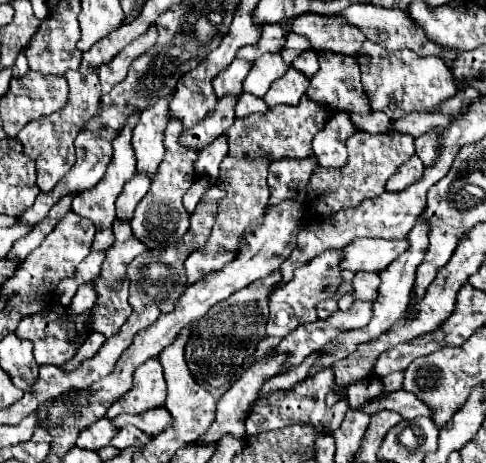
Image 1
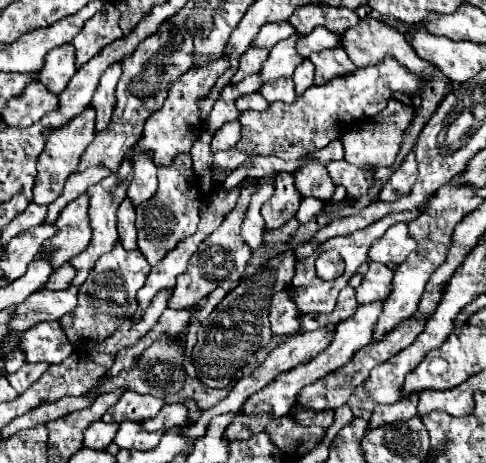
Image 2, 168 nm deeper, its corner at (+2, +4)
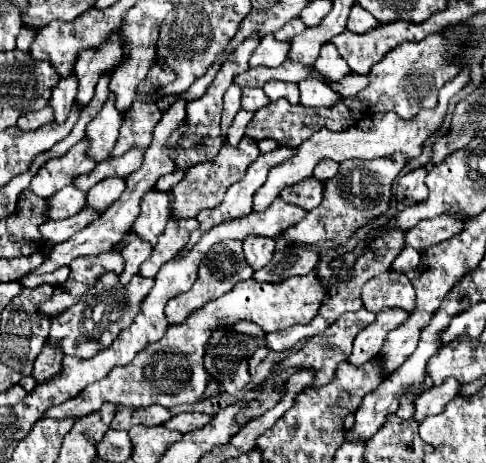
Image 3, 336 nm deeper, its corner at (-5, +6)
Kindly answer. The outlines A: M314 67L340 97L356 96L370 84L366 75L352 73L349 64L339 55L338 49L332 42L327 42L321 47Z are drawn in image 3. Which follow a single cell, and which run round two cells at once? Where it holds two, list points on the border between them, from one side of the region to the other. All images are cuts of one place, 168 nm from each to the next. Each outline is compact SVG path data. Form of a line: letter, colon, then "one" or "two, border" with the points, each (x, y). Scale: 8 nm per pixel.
A: two, border (351, 73), (344, 75), (338, 80), (324, 78)

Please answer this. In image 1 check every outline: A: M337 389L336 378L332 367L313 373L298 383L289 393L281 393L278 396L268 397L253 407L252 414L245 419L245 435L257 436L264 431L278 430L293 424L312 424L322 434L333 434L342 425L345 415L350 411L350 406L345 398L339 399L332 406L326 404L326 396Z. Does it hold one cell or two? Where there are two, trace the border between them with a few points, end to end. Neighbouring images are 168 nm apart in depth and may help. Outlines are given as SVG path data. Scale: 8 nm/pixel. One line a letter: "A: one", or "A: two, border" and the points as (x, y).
A: one

